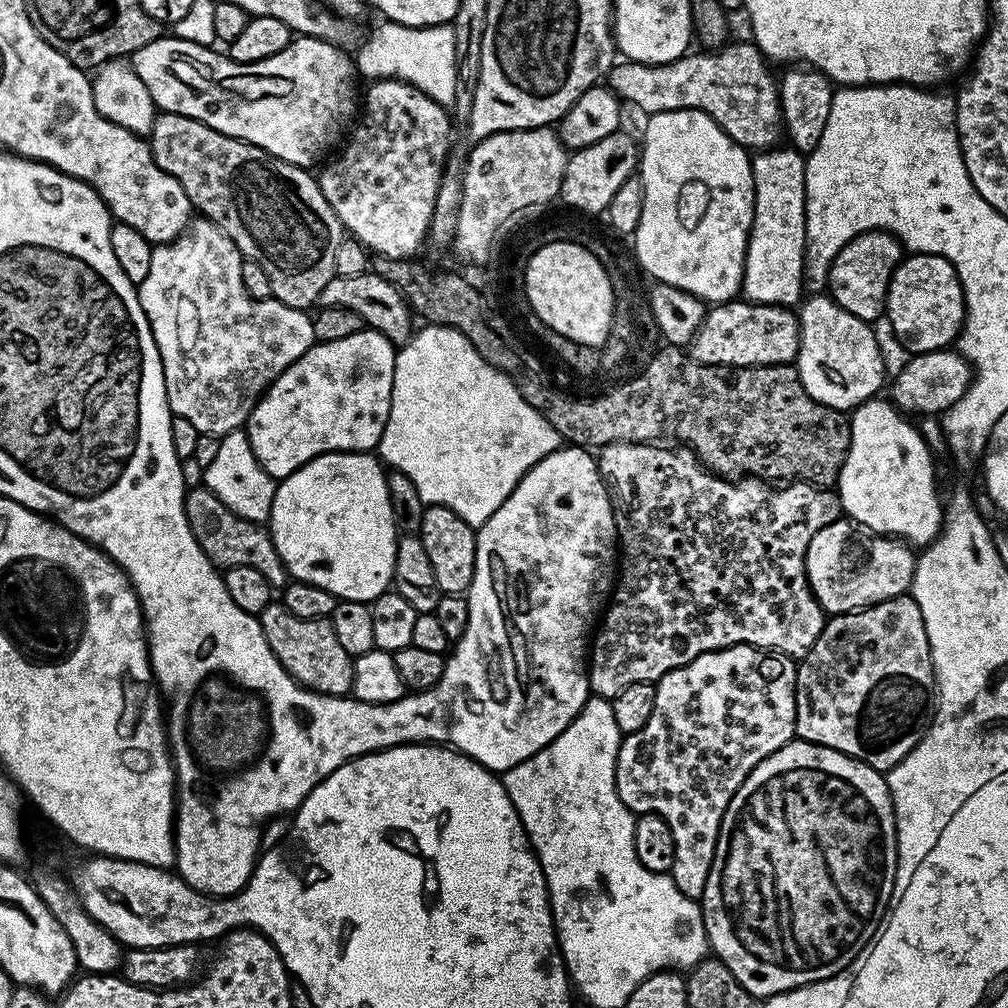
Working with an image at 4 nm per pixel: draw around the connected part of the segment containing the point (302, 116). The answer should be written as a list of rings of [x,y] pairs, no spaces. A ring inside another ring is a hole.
[[[297,35],[278,54],[253,64],[239,64],[216,50],[161,36],[132,53],[130,66],[142,78],[159,111],[202,121],[299,168],[311,169],[323,152],[335,149],[357,119],[356,65],[338,44]]]

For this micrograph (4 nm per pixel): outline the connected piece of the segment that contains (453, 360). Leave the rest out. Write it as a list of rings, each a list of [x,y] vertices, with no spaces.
[[[425,323],[422,328],[424,329],[421,332],[419,329],[408,339],[407,344],[399,345],[394,366],[390,414],[386,422],[386,430],[378,445],[378,456],[389,469],[406,474],[406,478],[410,478],[410,482],[414,482],[414,490],[418,490],[418,498],[422,498],[424,505],[446,506],[450,510],[454,510],[454,514],[458,514],[458,518],[462,518],[472,528],[479,530],[490,518],[490,514],[494,514],[494,510],[498,510],[498,506],[502,506],[502,502],[506,502],[506,498],[510,498],[510,494],[524,475],[538,462],[542,462],[542,458],[546,458],[561,447],[562,441],[558,430],[554,430],[554,426],[550,426],[550,422],[546,422],[546,418],[542,418],[542,414],[534,406],[530,406],[530,402],[526,402],[522,398],[522,394],[514,386],[512,377],[506,372],[501,372],[499,368],[495,368],[490,362],[486,362],[486,359],[478,354],[478,350],[458,329],[429,323]]]

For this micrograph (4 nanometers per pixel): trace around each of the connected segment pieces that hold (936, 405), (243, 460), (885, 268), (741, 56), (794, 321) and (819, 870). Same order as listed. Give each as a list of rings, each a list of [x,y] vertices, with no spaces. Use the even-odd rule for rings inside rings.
[[[951,347],[939,348],[937,352],[917,352],[904,364],[904,369],[892,384],[890,400],[901,413],[917,412],[920,416],[936,416],[947,412],[962,394],[972,385],[974,375],[971,364],[965,356]]]
[[[243,429],[221,437],[217,457],[203,471],[202,480],[205,487],[240,517],[256,523],[265,523],[271,517],[277,483],[254,458],[248,435]]]
[[[863,232],[861,236],[855,236],[849,244],[842,246],[840,253],[833,258],[832,265],[828,267],[827,295],[832,297],[835,304],[842,306],[842,310],[854,314],[859,320],[876,322],[879,316],[881,319],[885,315],[890,278],[896,267],[900,265],[901,259],[902,245],[896,237],[888,232]]]
[[[728,42],[719,50],[700,50],[697,56],[685,54],[668,64],[638,64],[617,62],[607,74],[606,84],[621,101],[637,104],[644,114],[665,111],[664,92],[680,92],[679,103],[685,108],[697,108],[699,112],[710,114],[718,126],[734,142],[749,150],[771,149],[782,140],[782,121],[780,118],[780,90],[777,77],[772,77],[769,61],[760,53],[755,43],[732,44]]]
[[[733,298],[707,309],[690,345],[691,359],[700,364],[721,364],[731,368],[749,368],[763,364],[792,364],[800,349],[800,321],[791,307],[779,304],[749,303],[744,298]]]
[[[793,738],[786,746],[770,754],[738,786],[730,806],[724,812],[718,842],[714,850],[714,862],[710,866],[710,878],[706,878],[706,890],[702,897],[704,925],[711,951],[732,971],[734,978],[751,996],[767,998],[801,988],[838,974],[858,954],[860,944],[869,940],[884,900],[889,900],[894,887],[896,870],[896,816],[892,812],[892,795],[888,789],[885,773],[874,770],[866,762],[855,760],[853,756],[842,754],[821,744],[811,744],[809,740]]]

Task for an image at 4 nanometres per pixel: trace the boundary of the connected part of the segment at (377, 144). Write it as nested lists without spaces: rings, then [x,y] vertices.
[[[381,78],[371,81],[367,87],[368,93],[365,96],[363,93],[362,96],[362,111],[346,143],[339,149],[340,157],[330,161],[318,172],[320,189],[326,202],[330,202],[334,214],[340,219],[340,227],[350,234],[351,239],[364,245],[369,253],[407,260],[416,256],[420,243],[425,243],[432,221],[434,198],[444,174],[444,164],[450,155],[450,116],[445,105],[434,102],[422,90],[404,80]]]

